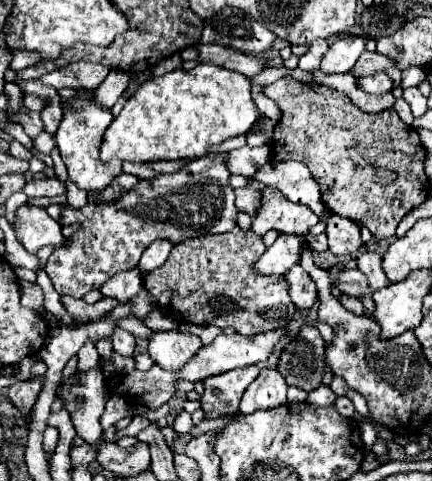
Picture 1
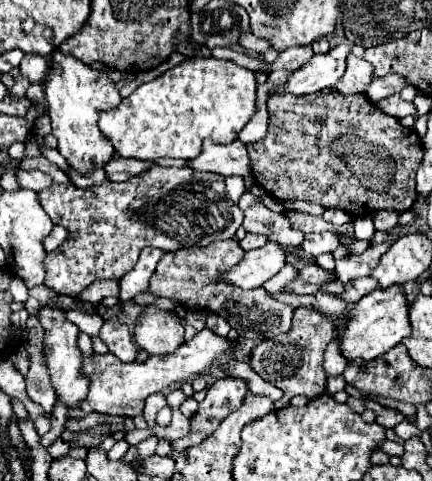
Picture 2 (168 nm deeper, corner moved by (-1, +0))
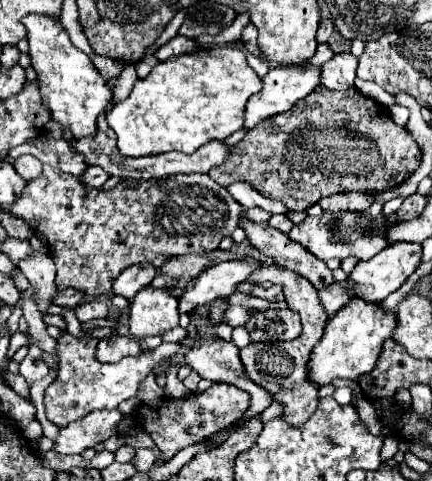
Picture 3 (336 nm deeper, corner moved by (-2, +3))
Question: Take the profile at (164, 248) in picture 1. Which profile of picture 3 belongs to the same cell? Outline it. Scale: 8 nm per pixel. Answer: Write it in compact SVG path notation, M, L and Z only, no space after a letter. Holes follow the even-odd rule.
M133 265L133 267L127 267L117 277L117 281L113 283L113 293L115 295L123 295L127 299L133 299L139 289L147 287L153 281L155 273L157 271L155 271L153 265Z

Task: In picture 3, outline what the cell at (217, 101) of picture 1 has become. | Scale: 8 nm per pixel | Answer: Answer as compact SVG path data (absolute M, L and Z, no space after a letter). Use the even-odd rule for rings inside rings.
M231 45L199 49L197 53L187 53L187 55L179 55L169 61L157 63L145 79L135 81L129 97L117 103L107 113L107 123L117 135L117 147L121 155L145 157L145 155L159 155L167 151L195 153L201 145L213 139L223 141L231 133L239 131L243 127L245 105L249 97L259 91L261 91L261 79L247 65L245 53L241 49Z

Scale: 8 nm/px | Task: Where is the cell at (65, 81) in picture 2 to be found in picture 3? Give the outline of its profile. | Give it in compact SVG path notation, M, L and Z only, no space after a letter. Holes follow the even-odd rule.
M25 15L21 21L27 27L29 57L33 69L37 71L43 105L51 111L53 119L61 127L71 129L77 139L93 135L97 131L97 115L103 113L111 101L111 91L105 85L105 79L99 75L89 55L71 43L67 31L57 19L45 15Z

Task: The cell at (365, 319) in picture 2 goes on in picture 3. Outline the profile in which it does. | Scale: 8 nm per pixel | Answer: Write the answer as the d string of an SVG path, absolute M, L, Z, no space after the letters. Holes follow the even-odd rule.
M361 299L349 301L345 309L339 309L335 317L327 321L325 333L309 357L309 381L323 387L329 385L333 379L355 381L361 375L373 371L381 353L381 345L387 337L393 335L395 325L397 319L393 313L381 311L377 305L365 303Z

